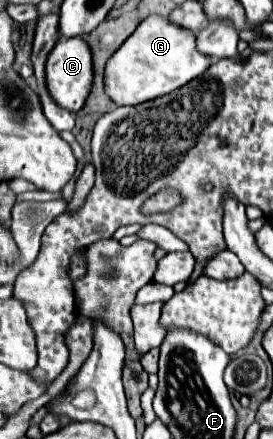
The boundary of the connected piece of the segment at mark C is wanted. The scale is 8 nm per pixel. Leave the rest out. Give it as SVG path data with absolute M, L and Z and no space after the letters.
M81 36L59 40L47 58L45 76L47 76L49 94L53 96L53 100L59 106L67 108L69 112L79 112L85 106L85 100L89 98L91 86L93 86L93 52L89 44Z

